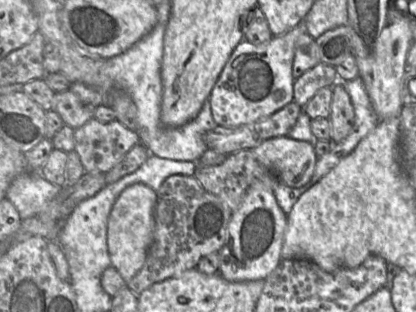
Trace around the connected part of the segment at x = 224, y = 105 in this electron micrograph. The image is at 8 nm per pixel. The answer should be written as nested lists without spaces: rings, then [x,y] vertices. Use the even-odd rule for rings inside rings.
[[[304,21],[283,35],[273,36],[272,39],[265,44],[254,45],[244,39],[237,45],[225,64],[208,98],[212,117],[217,125],[222,127],[238,127],[251,124],[269,117],[294,101],[293,86],[295,80],[292,76],[292,67],[296,42],[303,33],[307,33],[305,31]],[[278,93],[282,93],[282,98],[276,101],[275,94]]]

